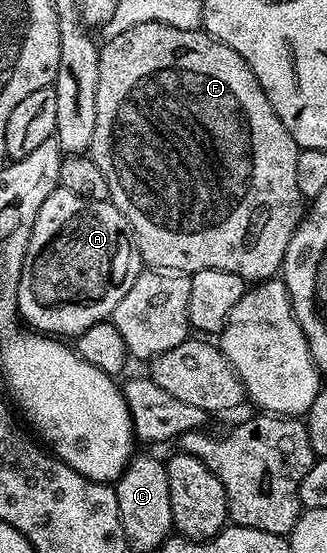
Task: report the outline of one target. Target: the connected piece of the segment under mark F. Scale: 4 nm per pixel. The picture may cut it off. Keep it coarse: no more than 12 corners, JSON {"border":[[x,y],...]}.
{"border":[[202,28],[99,50],[144,266],[282,270],[298,143]]}

